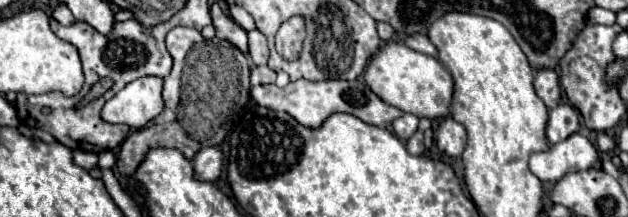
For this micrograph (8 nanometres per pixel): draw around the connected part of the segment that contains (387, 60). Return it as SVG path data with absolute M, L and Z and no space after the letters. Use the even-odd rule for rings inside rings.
M402 42L384 44L378 56L370 60L364 78L376 96L380 96L386 104L396 106L402 112L410 112L418 118L430 120L446 118L450 114L450 102L454 92L454 80L450 72L436 58L414 52Z

